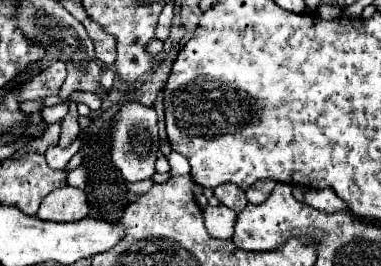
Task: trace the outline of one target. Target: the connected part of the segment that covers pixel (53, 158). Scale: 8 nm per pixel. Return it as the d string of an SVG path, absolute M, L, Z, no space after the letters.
M76 139L69 149L61 149L58 145L51 145L49 149L47 149L47 153L45 153L45 159L47 159L47 165L51 167L51 169L63 169L65 165L67 165L67 161L79 151L81 148L81 139Z

